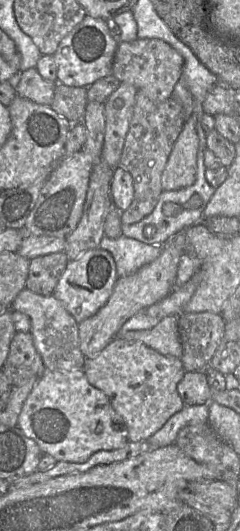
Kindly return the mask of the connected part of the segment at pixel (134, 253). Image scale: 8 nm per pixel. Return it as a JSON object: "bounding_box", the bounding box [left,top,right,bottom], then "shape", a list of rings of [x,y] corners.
{"bounding_box":[98,235,162,278],"shape":[[[121,235],[117,239],[104,236],[98,248],[112,255],[118,278],[121,278],[135,273],[142,266],[157,259],[161,254],[162,246],[147,245]]]}

